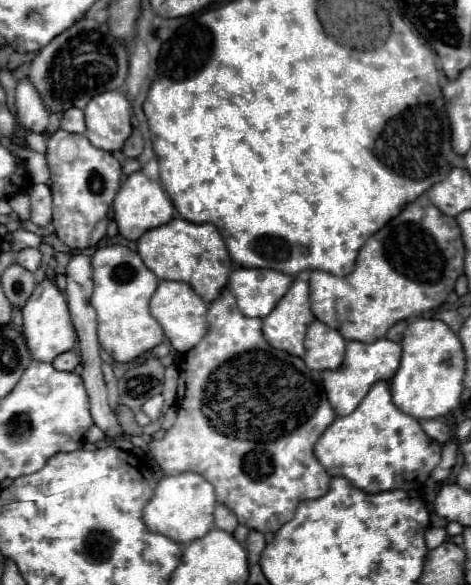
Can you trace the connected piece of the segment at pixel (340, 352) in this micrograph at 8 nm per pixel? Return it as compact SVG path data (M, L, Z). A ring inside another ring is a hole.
M314 320L306 332L306 356L304 362L312 370L336 370L344 360L346 340L338 330Z

